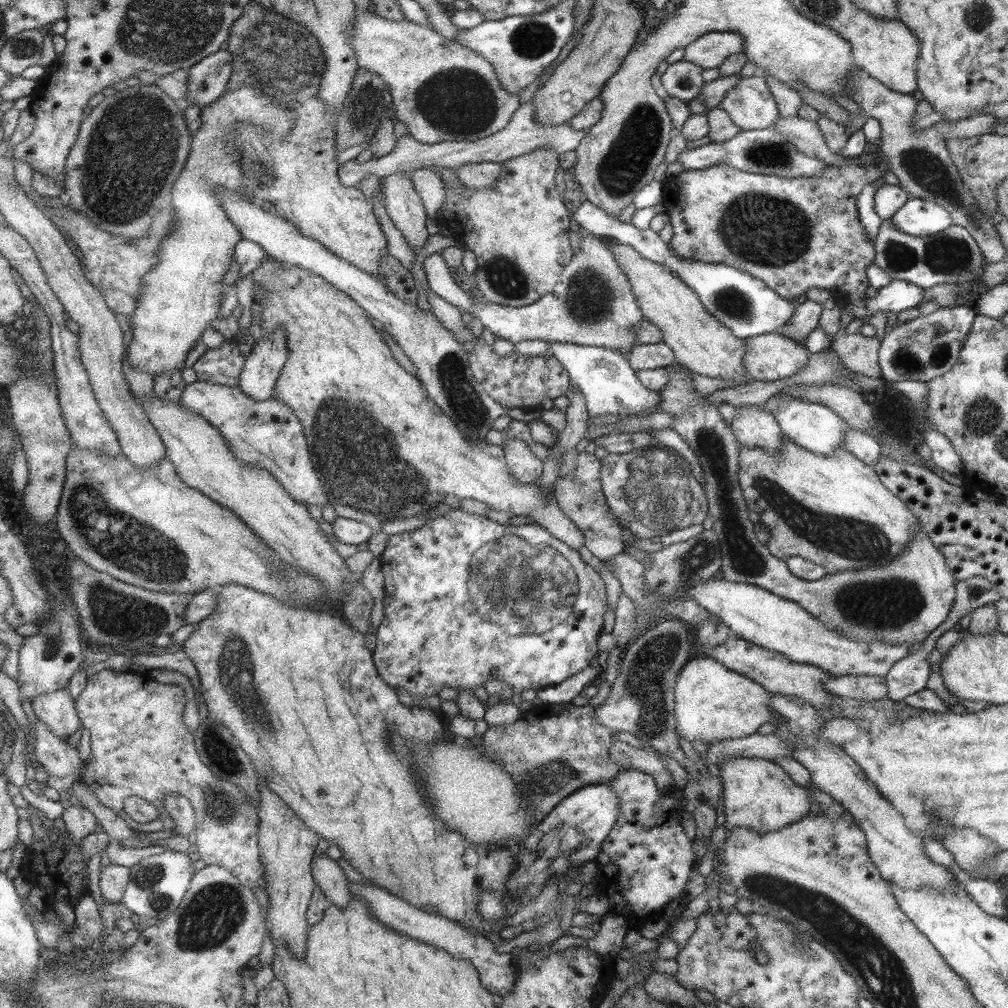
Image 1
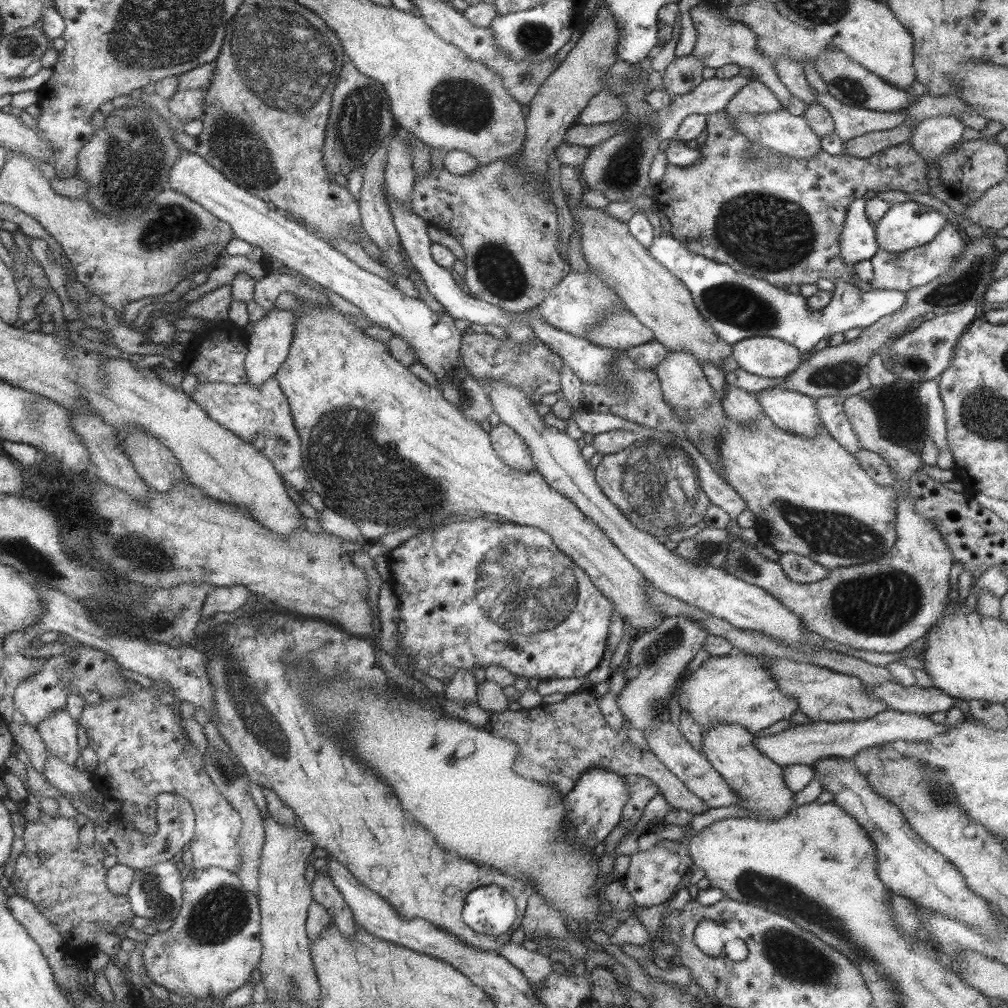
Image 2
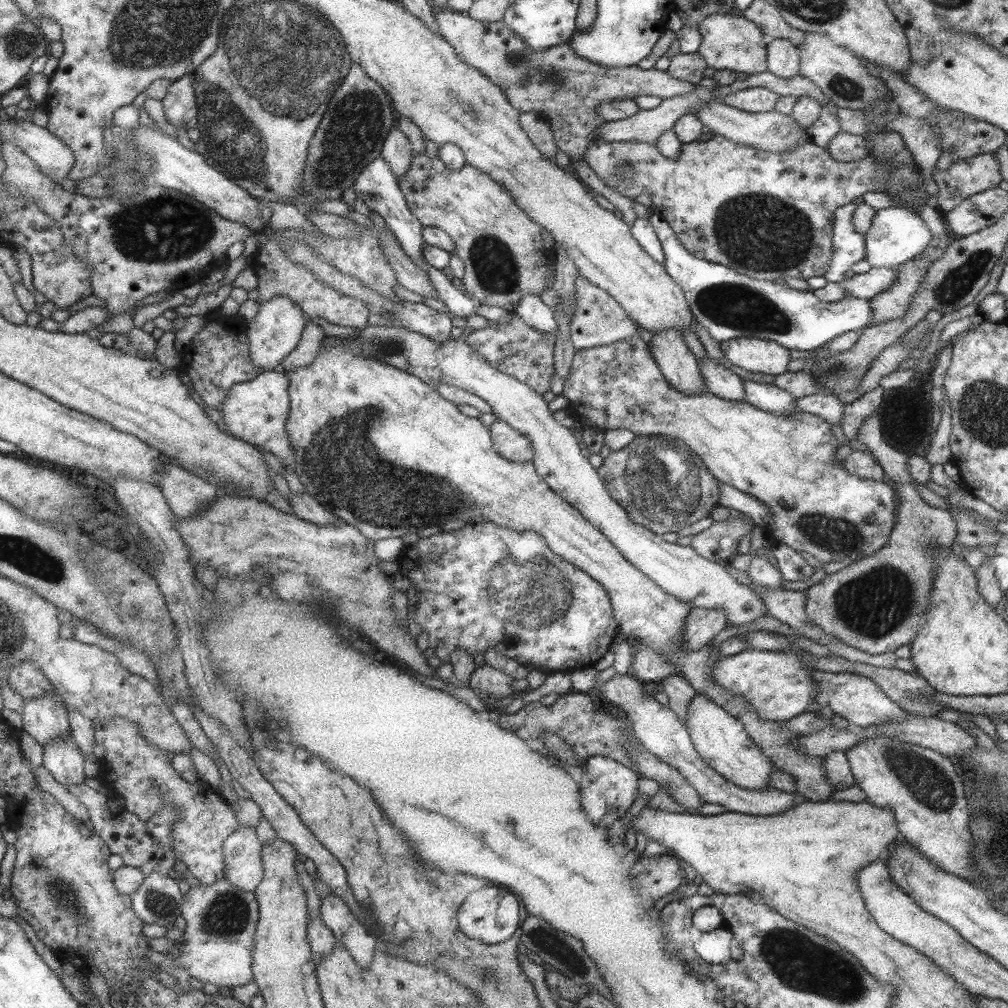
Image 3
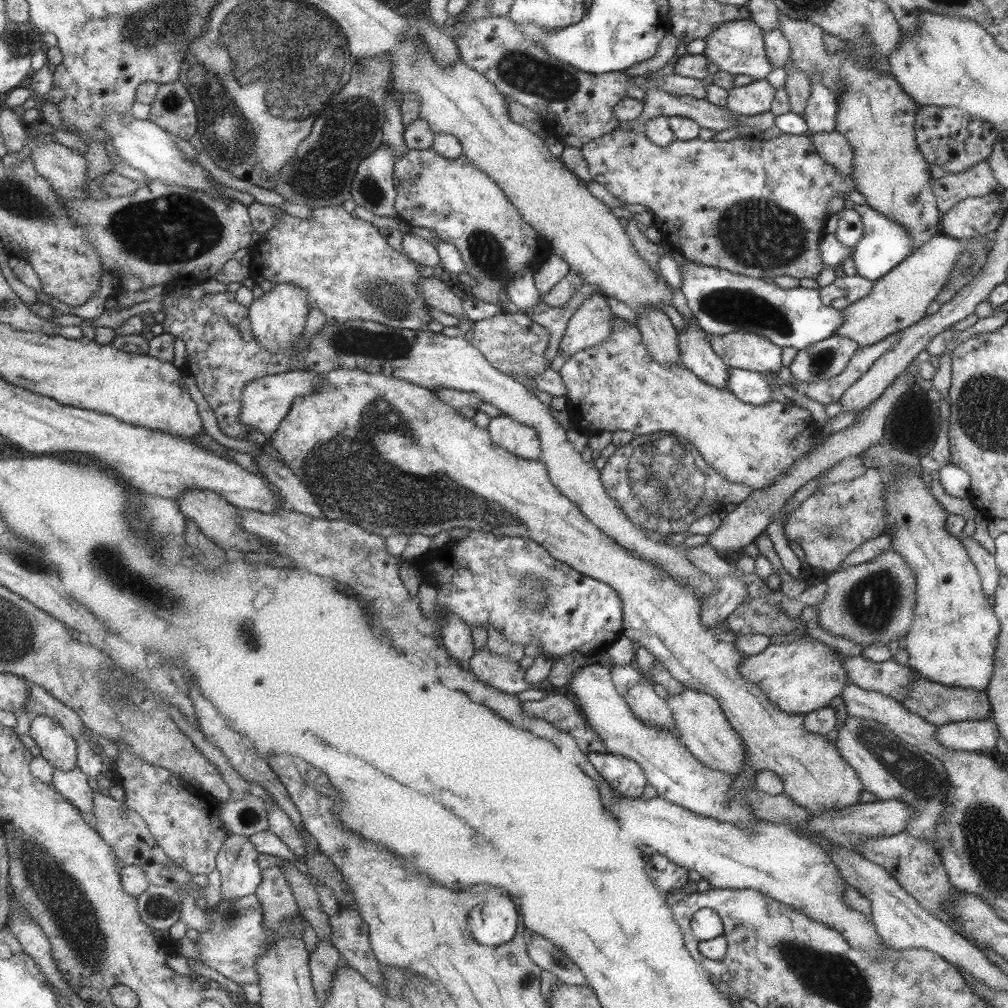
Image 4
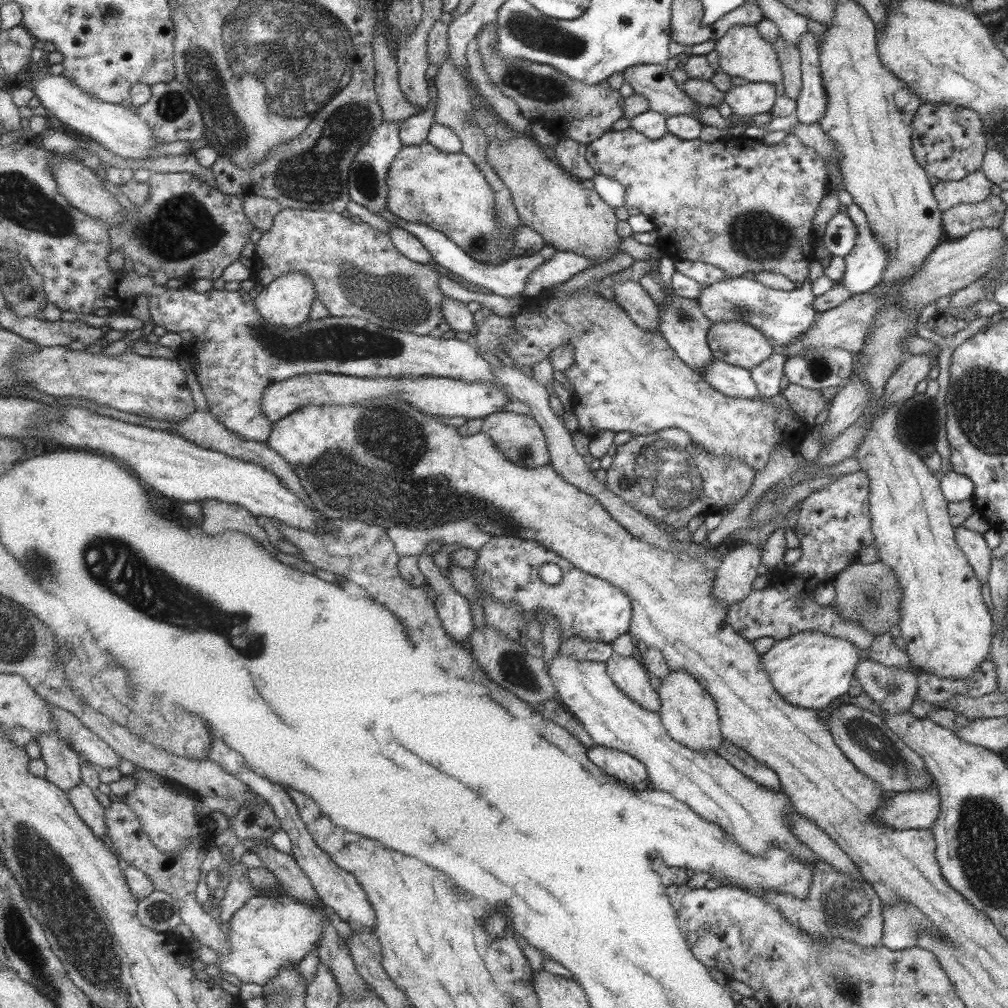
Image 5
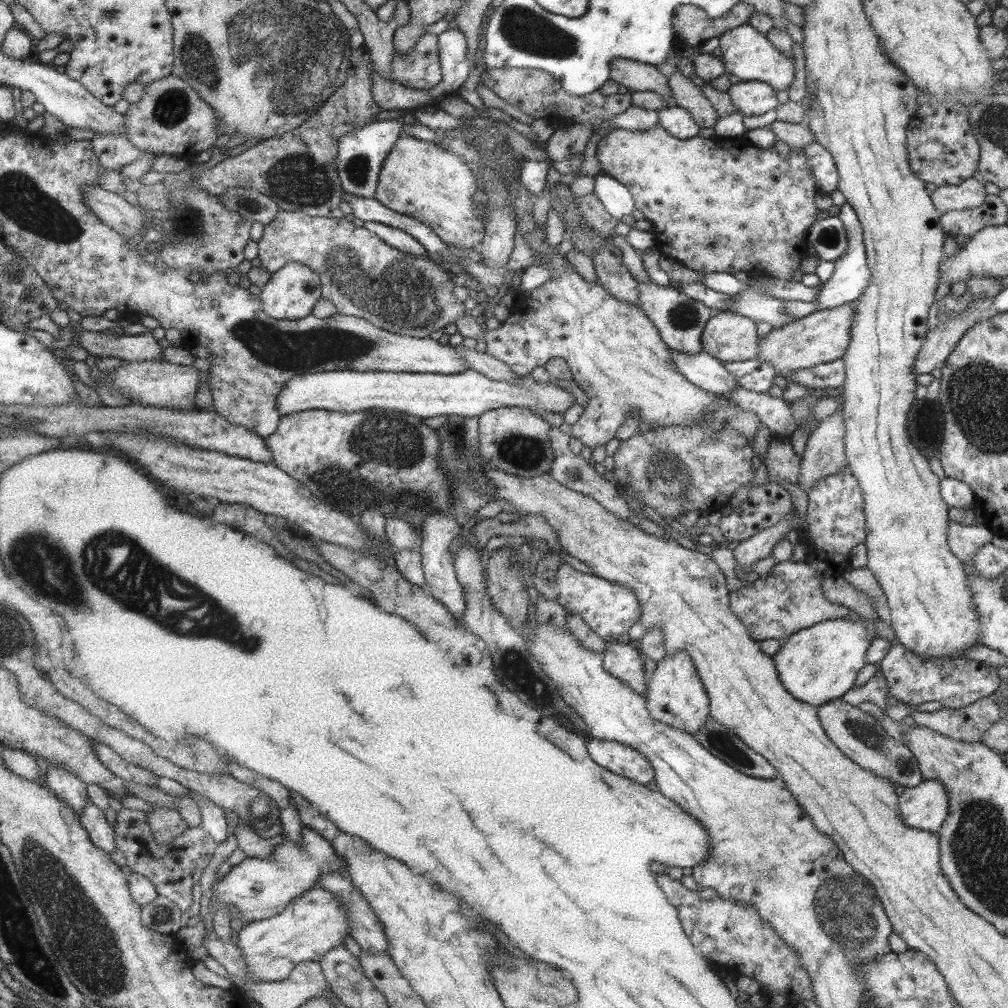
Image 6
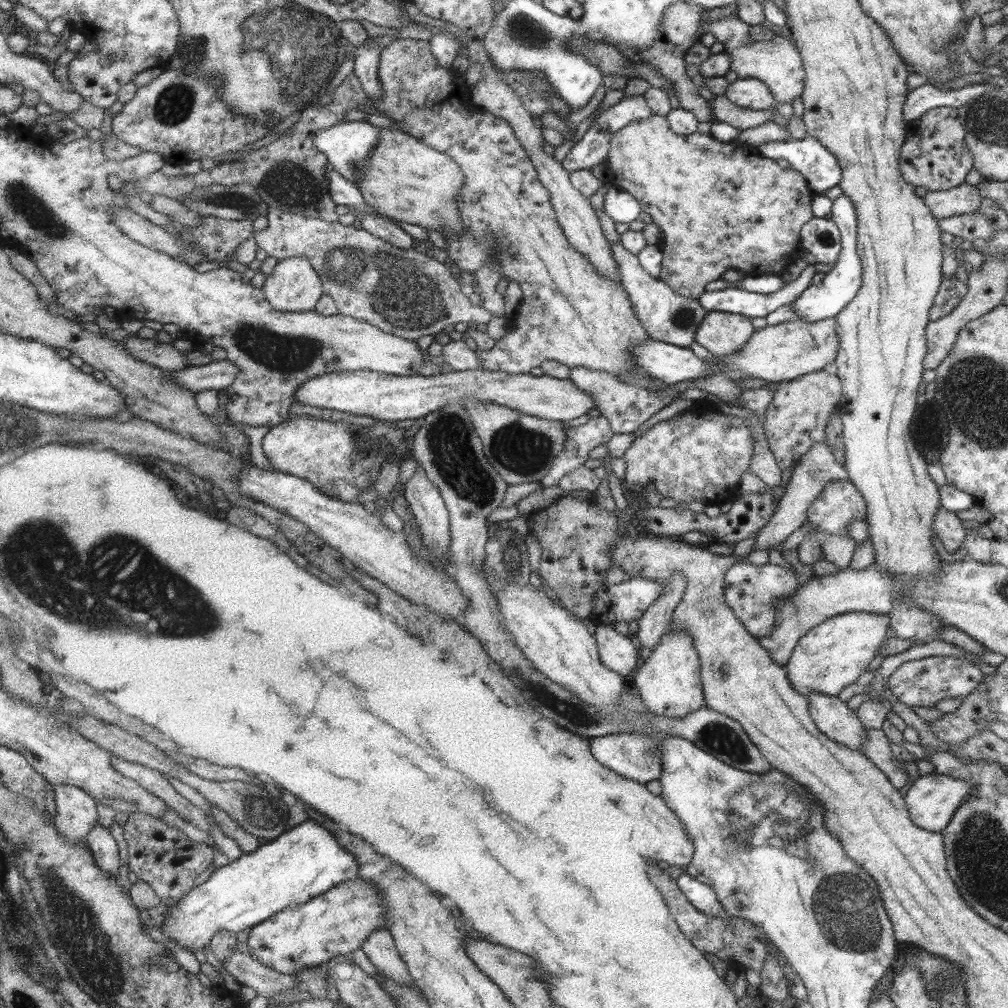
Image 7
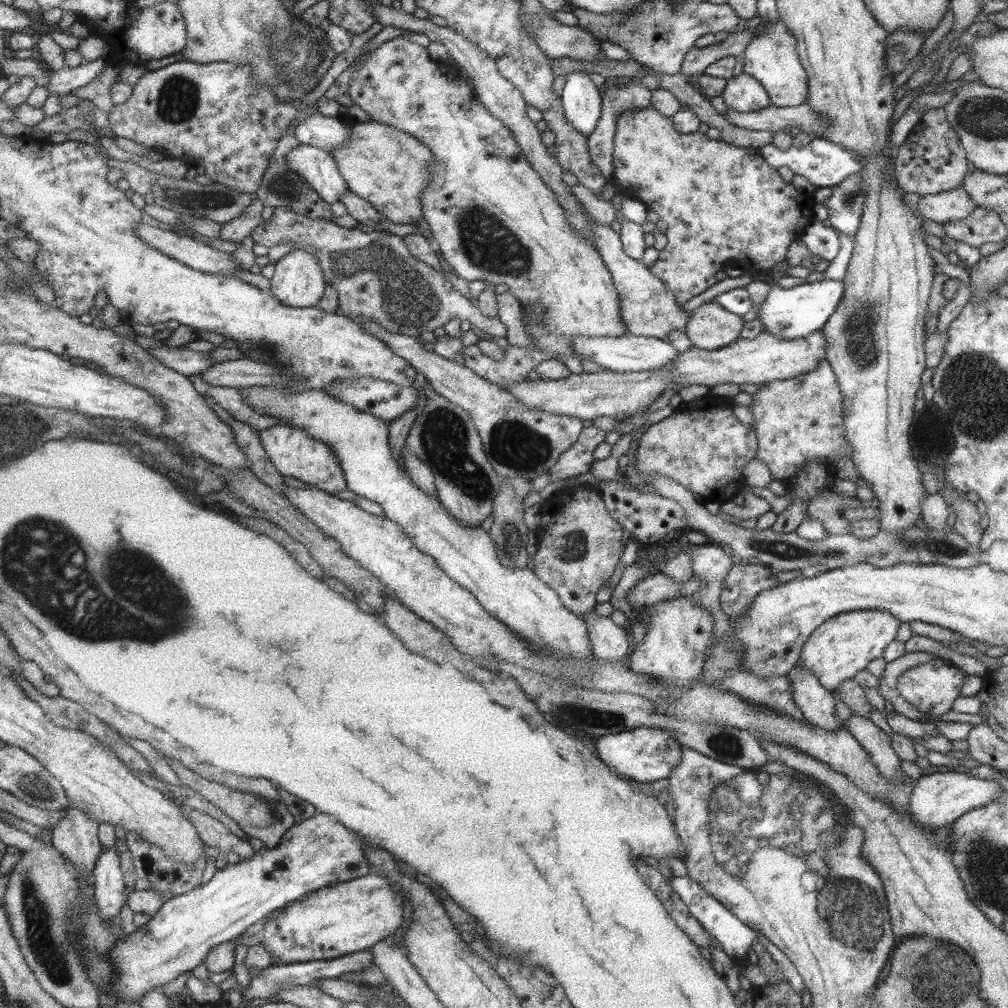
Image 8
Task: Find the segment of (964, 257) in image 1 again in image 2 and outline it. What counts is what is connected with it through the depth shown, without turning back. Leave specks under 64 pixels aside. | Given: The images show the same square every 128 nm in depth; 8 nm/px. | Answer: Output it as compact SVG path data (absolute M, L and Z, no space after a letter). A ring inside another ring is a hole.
M946 222L943 228L933 236L930 243L913 247L899 253L887 252L883 249L877 249L871 256L870 263L873 269L873 278L869 282L872 288L883 288L885 290L899 290L907 292L911 288L923 286L930 283L937 276L949 271L955 260L959 259L963 248L965 248L966 236L955 224Z

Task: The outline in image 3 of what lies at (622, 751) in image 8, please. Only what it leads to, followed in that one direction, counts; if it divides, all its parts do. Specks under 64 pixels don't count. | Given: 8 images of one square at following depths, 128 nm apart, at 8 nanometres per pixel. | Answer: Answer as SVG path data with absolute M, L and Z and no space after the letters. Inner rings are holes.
M591 756L585 760L584 768L575 776L579 784L579 793L582 794L582 808L595 825L602 825L603 828L618 820L638 796L638 772L611 760L611 757Z

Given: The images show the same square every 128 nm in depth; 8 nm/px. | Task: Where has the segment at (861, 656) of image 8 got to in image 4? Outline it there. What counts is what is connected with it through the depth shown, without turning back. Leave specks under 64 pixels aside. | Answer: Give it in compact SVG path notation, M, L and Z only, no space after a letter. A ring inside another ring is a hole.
M810 637L769 643L759 654L746 656L738 672L747 682L758 684L771 704L783 712L802 715L827 706L829 700L842 694L849 680L837 650Z

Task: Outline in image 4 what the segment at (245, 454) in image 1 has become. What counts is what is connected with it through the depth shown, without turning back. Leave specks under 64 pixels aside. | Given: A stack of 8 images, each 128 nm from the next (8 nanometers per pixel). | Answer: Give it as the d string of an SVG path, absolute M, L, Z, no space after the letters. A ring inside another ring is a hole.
M303 369L289 370L286 373L255 379L242 389L241 413L239 413L238 420L247 429L262 433L269 442L274 433L278 431L278 425L286 419L294 400L301 396L310 396L311 392L318 390L321 381L323 380L319 378L319 373Z

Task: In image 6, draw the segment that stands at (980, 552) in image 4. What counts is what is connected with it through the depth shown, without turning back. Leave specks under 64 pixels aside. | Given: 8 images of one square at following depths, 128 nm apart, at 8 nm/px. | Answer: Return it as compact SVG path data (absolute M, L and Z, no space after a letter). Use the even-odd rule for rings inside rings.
M950 521L947 528L947 541L949 542L950 551L954 553L959 560L971 564L973 554L989 543L992 534L982 523L964 526L954 521Z

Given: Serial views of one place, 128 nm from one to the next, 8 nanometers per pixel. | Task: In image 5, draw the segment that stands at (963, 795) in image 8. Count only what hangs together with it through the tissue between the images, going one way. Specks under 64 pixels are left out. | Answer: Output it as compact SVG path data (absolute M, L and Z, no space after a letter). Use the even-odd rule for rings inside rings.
M936 788L898 792L879 807L878 818L894 829L926 832L941 814L941 798Z

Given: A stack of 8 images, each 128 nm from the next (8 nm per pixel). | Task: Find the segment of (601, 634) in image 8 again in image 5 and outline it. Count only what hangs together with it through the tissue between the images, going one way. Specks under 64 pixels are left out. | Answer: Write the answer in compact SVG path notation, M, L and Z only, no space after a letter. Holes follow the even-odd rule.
M613 653L605 662L606 673L632 701L642 705L644 709L650 709L657 713L659 700L657 693L651 690L649 678L643 670L643 666L635 658L621 658Z

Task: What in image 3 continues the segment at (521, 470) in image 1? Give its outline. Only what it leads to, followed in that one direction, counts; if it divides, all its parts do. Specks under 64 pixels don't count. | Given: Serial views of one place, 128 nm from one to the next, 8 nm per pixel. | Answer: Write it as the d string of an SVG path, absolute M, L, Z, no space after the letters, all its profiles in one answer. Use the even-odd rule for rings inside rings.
M497 419L489 426L489 432L490 440L499 456L519 463L532 461L534 448L529 438L523 437L505 421Z

